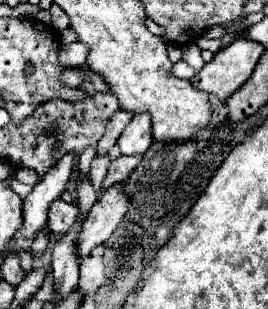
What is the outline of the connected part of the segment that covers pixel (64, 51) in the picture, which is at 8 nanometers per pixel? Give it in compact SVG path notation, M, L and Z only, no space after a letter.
M73 41L73 43L67 43L67 45L61 45L59 49L59 63L67 69L67 67L79 67L79 65L85 65L85 57L87 57L87 47L79 41Z

